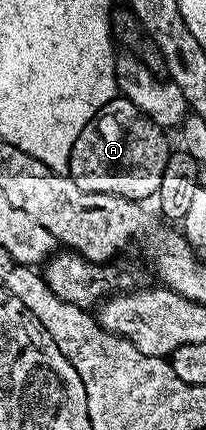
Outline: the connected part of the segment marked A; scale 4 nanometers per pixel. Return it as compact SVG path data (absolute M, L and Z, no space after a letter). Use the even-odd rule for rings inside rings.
M114 97L79 133L71 149L68 176L79 189L91 193L111 193L138 201L156 196L163 181L167 158L166 132L156 127L131 101Z

